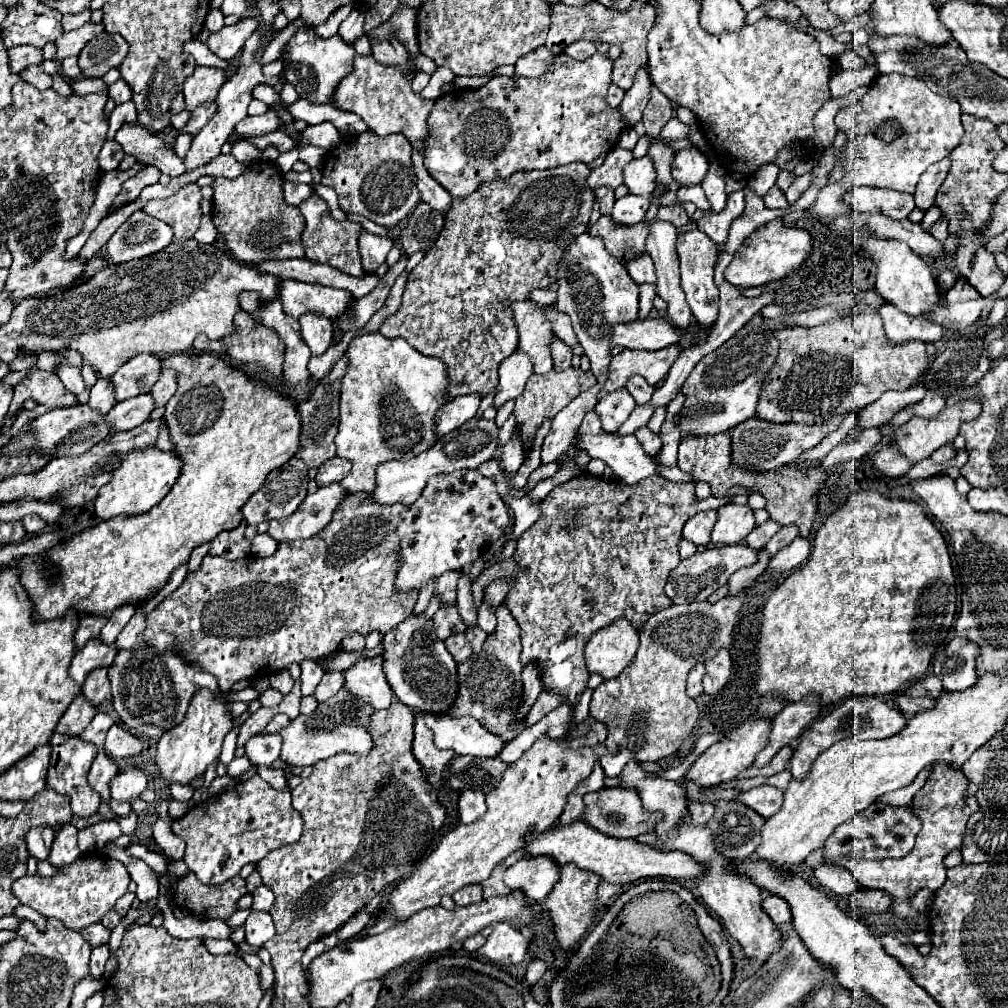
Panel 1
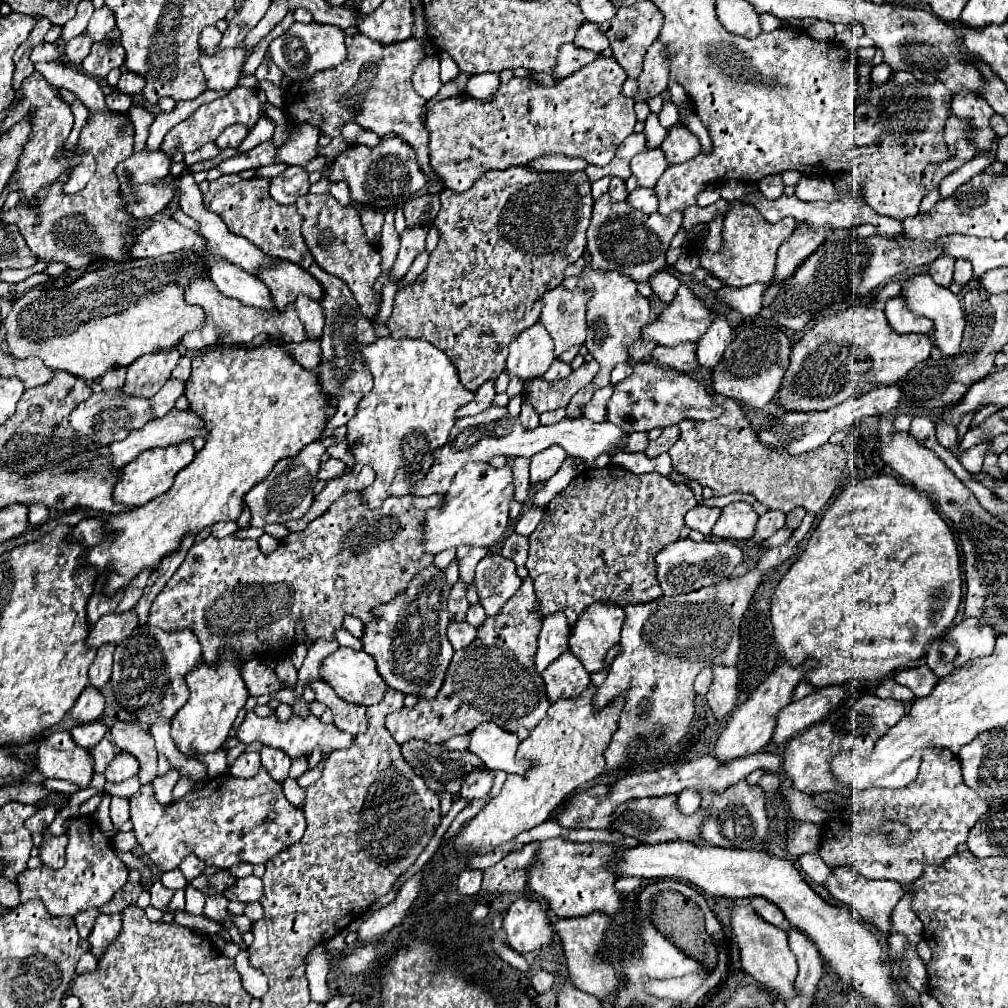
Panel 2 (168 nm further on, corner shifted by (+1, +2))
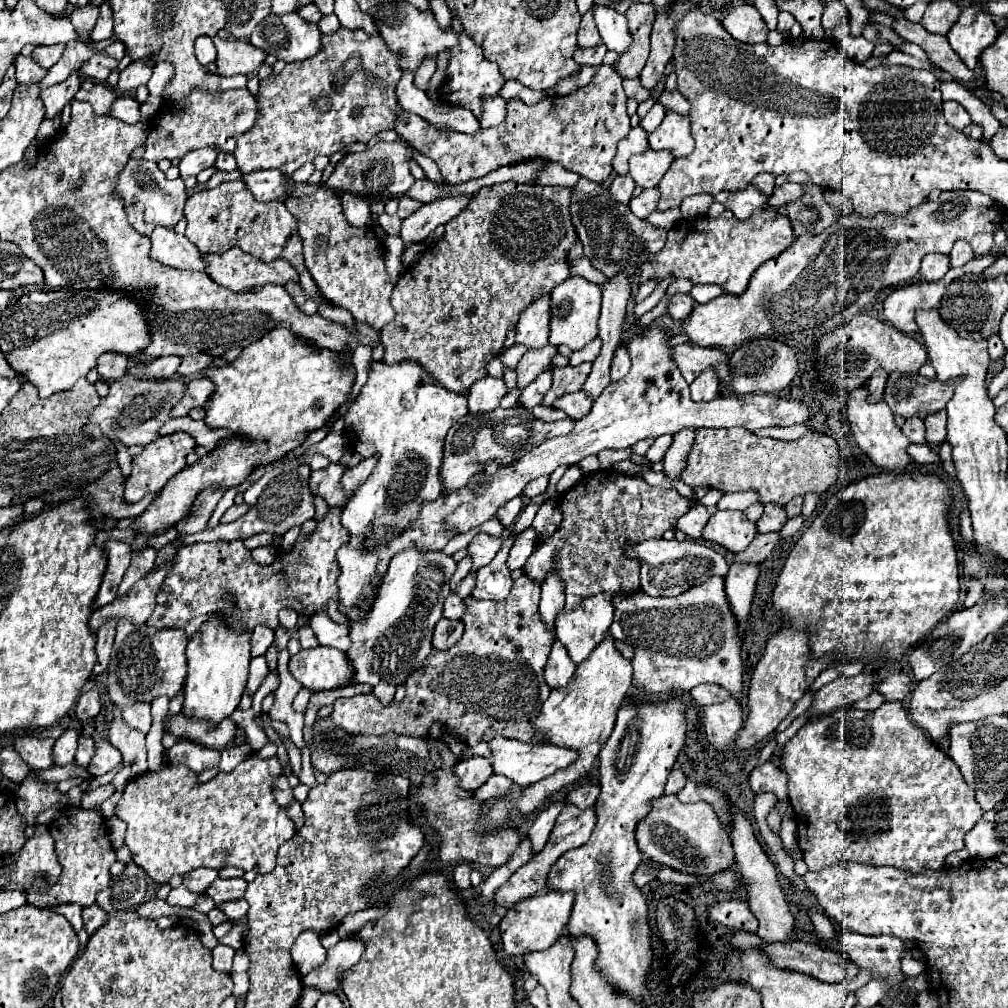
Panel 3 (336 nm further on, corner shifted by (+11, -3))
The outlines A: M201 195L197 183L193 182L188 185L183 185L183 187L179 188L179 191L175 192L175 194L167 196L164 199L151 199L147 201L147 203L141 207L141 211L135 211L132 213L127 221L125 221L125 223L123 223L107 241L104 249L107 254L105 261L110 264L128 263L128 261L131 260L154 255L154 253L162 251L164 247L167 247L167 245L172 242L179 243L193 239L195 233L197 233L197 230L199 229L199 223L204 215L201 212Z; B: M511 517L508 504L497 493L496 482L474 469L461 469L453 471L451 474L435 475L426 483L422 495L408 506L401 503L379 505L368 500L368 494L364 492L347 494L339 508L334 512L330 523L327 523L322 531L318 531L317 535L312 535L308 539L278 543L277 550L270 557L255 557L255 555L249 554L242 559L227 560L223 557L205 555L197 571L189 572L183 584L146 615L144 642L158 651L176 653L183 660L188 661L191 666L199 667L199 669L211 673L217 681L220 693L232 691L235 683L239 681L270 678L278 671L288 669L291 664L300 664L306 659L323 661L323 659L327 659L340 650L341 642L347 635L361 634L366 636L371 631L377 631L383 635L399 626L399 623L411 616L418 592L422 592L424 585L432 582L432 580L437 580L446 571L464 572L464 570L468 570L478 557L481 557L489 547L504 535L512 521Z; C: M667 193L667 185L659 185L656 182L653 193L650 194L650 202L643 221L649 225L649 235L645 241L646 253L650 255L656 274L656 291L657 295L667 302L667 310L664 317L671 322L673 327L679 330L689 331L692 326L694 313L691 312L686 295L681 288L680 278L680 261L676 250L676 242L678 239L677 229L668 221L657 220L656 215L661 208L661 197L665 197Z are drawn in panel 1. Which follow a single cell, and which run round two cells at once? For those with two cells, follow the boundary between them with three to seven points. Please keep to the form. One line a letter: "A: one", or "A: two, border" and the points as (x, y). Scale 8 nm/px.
A: two, border (141, 211), (143, 210), (162, 220), (172, 230), (172, 241)
B: two, border (407, 506), (398, 516), (395, 530), (399, 561), (393, 585), (400, 592), (417, 592)
C: one

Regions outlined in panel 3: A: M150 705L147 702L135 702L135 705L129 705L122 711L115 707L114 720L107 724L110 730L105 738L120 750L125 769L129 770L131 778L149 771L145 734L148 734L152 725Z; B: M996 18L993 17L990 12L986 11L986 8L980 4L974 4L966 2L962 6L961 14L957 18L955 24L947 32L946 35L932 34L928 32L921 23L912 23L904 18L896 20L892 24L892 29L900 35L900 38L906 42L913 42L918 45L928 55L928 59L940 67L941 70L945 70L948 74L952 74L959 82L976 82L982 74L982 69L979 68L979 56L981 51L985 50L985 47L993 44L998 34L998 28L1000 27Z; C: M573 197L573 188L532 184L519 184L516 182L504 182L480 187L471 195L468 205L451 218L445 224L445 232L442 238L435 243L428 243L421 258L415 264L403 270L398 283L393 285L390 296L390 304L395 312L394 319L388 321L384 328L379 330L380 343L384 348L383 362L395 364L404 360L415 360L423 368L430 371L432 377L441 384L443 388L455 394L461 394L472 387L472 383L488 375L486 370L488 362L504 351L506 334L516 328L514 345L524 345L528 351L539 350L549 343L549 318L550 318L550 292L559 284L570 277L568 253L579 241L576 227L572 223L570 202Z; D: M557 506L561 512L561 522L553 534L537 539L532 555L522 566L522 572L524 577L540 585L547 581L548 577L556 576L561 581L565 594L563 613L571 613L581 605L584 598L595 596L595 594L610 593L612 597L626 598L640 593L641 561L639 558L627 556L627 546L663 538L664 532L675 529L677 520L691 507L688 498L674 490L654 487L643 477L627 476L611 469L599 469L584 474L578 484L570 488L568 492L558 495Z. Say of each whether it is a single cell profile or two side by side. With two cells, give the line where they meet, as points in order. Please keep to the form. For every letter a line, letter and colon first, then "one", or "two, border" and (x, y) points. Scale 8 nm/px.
A: two, border (121, 711), (123, 721), (144, 735)
B: two, border (946, 35), (951, 47), (964, 61), (972, 68), (978, 67)
C: two, border (548, 295), (546, 293), (538, 296), (519, 316), (516, 327)
D: one

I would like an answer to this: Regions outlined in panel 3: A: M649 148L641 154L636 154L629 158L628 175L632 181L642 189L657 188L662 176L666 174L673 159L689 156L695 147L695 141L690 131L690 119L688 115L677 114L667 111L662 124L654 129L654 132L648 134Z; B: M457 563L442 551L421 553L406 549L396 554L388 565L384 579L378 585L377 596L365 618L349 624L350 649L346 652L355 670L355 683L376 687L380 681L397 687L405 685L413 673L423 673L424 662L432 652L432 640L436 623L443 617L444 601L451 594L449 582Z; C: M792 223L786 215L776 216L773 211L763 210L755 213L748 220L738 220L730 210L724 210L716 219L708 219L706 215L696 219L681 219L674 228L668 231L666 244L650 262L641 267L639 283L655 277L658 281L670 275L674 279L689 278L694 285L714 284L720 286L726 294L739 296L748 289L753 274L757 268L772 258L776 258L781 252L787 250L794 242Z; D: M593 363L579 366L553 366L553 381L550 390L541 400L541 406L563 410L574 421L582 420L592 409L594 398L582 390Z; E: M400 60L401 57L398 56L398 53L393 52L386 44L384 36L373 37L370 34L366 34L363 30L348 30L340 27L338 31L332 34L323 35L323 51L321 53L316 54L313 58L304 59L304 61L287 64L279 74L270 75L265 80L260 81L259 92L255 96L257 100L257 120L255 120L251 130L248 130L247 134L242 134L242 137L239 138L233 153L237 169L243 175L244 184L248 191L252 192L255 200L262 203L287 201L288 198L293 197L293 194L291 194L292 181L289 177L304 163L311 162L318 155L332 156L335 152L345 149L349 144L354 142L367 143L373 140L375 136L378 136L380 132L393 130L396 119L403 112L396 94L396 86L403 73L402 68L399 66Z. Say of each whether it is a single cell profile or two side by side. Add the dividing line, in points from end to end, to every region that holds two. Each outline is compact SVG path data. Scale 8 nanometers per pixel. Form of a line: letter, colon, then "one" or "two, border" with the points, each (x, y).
A: two, border (649, 146), (654, 150), (666, 150), (673, 158)
B: one
C: one
D: two, border (581, 390), (564, 393), (553, 406)
E: two, border (243, 175), (255, 172), (258, 169), (275, 168), (288, 177)

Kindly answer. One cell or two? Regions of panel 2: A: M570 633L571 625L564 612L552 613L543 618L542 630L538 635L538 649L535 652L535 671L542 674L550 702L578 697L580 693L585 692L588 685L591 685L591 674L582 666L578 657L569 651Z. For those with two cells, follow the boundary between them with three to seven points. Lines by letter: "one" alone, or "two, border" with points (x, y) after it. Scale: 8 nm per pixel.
A: two, border (568, 650), (562, 652), (542, 673)

